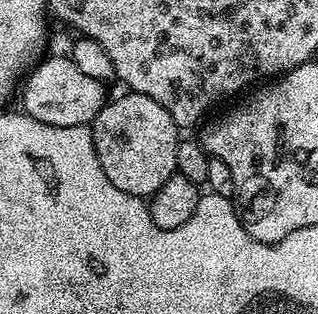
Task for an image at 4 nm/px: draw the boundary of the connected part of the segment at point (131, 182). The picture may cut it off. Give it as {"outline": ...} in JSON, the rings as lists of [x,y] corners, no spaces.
{"outline":[[[123,93],[117,98],[109,97],[96,119],[90,123],[94,152],[98,156],[98,164],[102,164],[102,172],[106,172],[114,188],[122,188],[122,192],[130,192],[130,196],[147,200],[154,192],[158,192],[158,188],[162,188],[162,184],[166,184],[166,180],[170,180],[172,174],[176,173],[176,146],[181,142],[182,134],[174,124],[170,112],[166,112],[162,104],[150,100],[150,96]]]}

